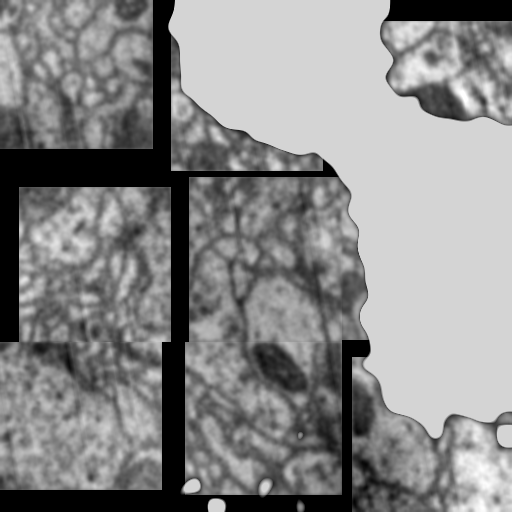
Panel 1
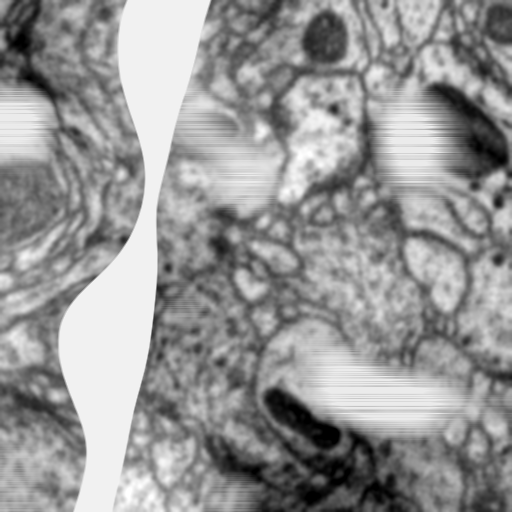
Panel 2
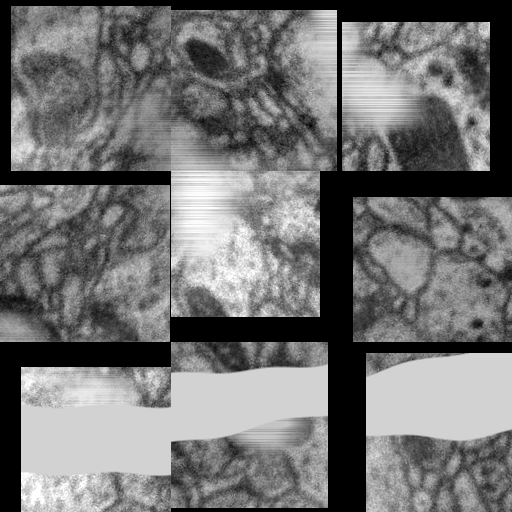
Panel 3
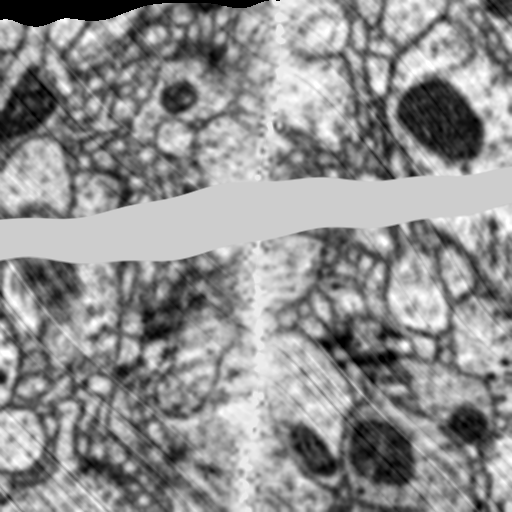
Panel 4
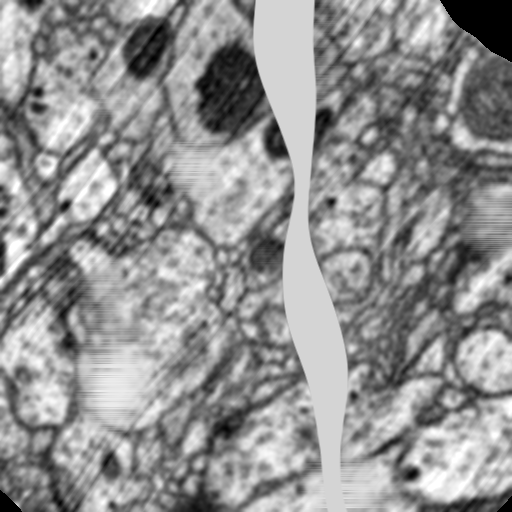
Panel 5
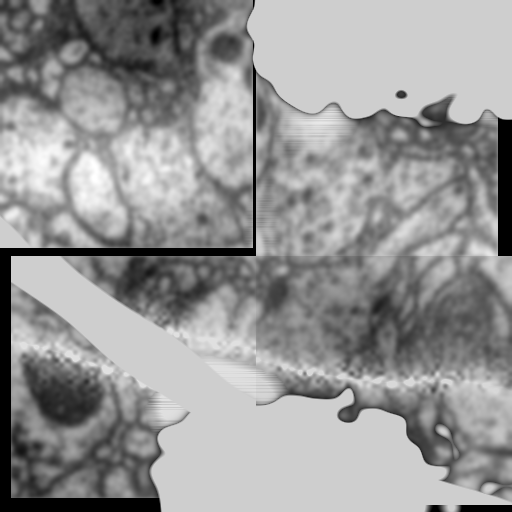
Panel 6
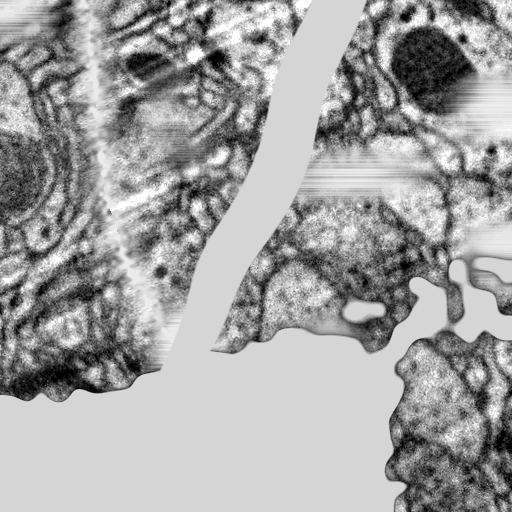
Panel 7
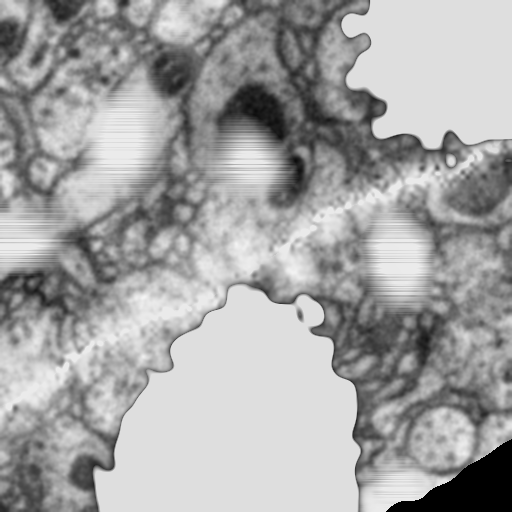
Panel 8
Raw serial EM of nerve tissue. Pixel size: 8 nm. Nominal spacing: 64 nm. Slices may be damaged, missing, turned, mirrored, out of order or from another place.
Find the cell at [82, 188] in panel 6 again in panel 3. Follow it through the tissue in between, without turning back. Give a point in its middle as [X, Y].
[406, 256]

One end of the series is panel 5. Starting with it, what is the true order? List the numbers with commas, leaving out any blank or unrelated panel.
5, 8, 4, 1, 3, 7, 2, 6

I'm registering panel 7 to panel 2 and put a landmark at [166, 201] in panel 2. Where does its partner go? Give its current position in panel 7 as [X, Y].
[132, 146]

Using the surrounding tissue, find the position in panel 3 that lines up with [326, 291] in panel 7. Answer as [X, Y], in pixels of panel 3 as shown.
[257, 258]

